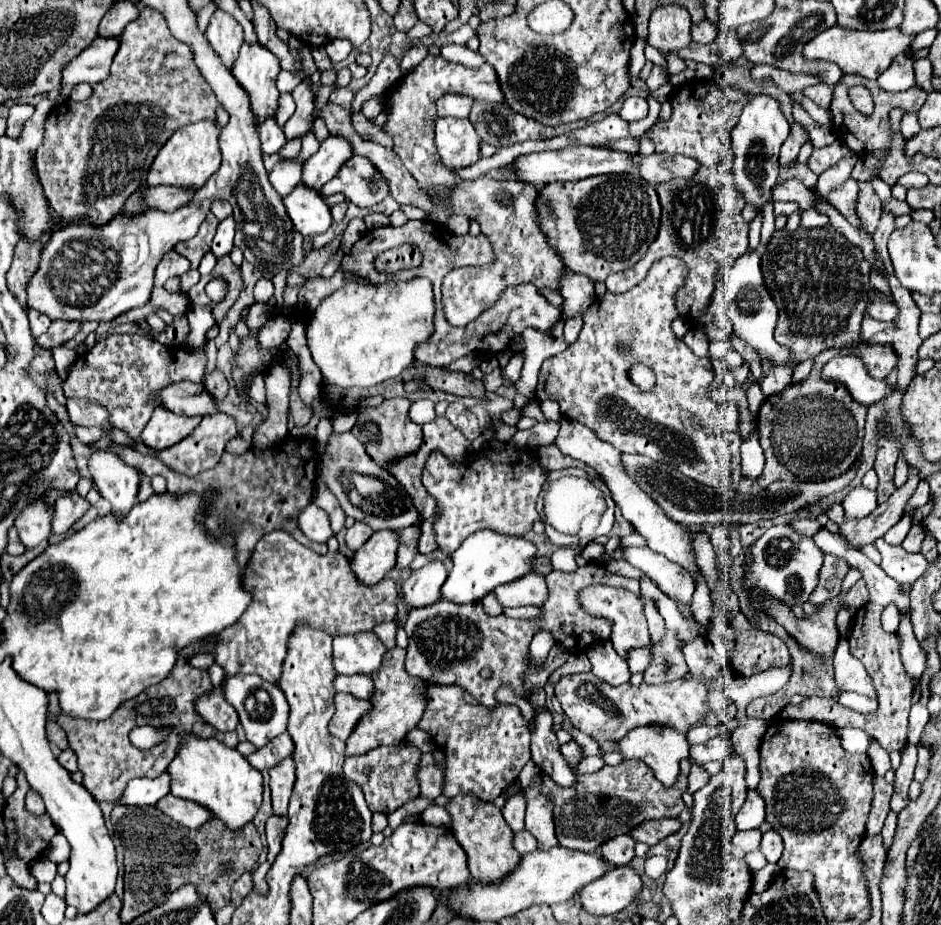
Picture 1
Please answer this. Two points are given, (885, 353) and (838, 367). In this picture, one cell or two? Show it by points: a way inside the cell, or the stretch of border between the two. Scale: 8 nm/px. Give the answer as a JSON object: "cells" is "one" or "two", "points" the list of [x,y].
{"cells":"two","points":[[849,352],[859,353],[859,356],[862,356],[863,362],[866,364],[872,377],[885,379]]}

